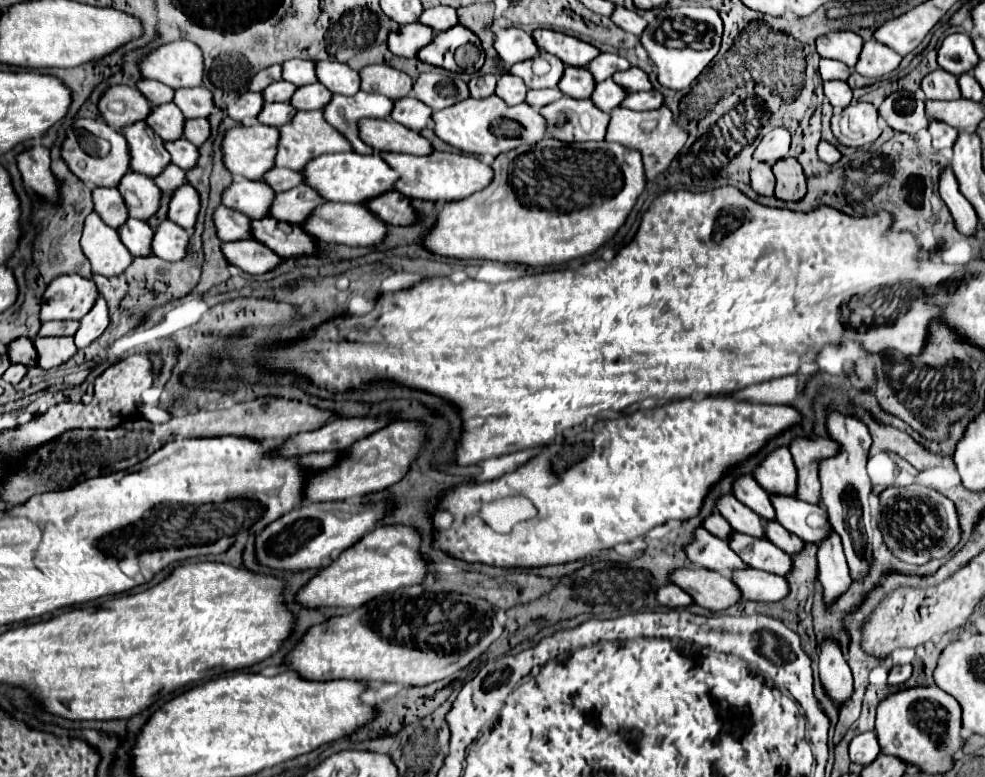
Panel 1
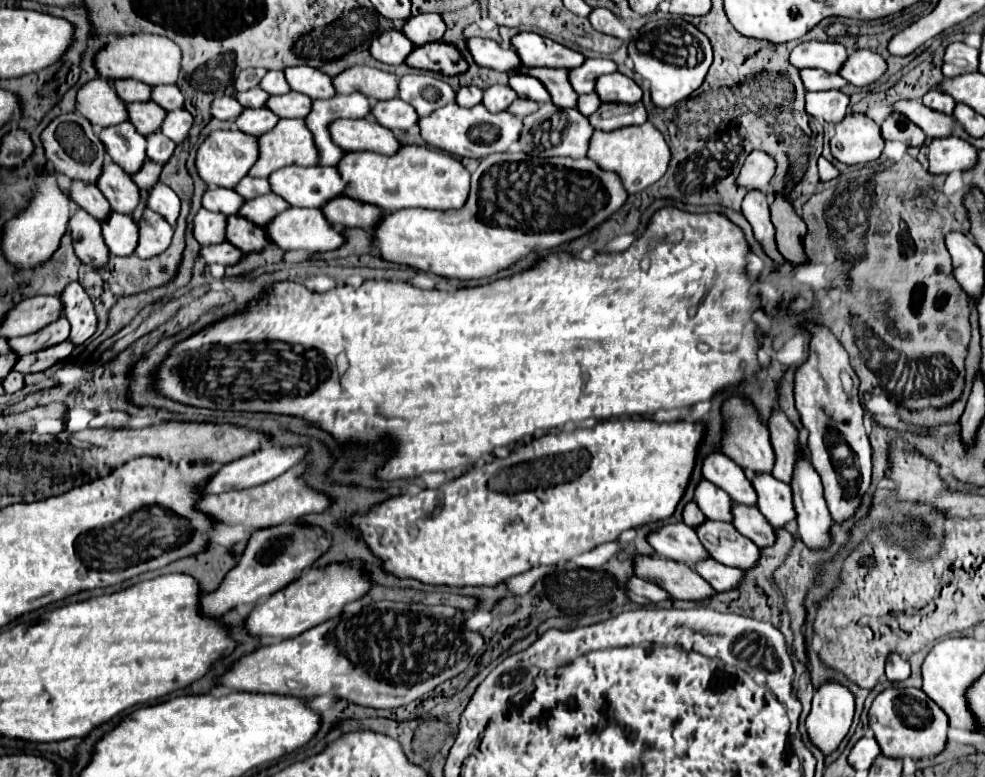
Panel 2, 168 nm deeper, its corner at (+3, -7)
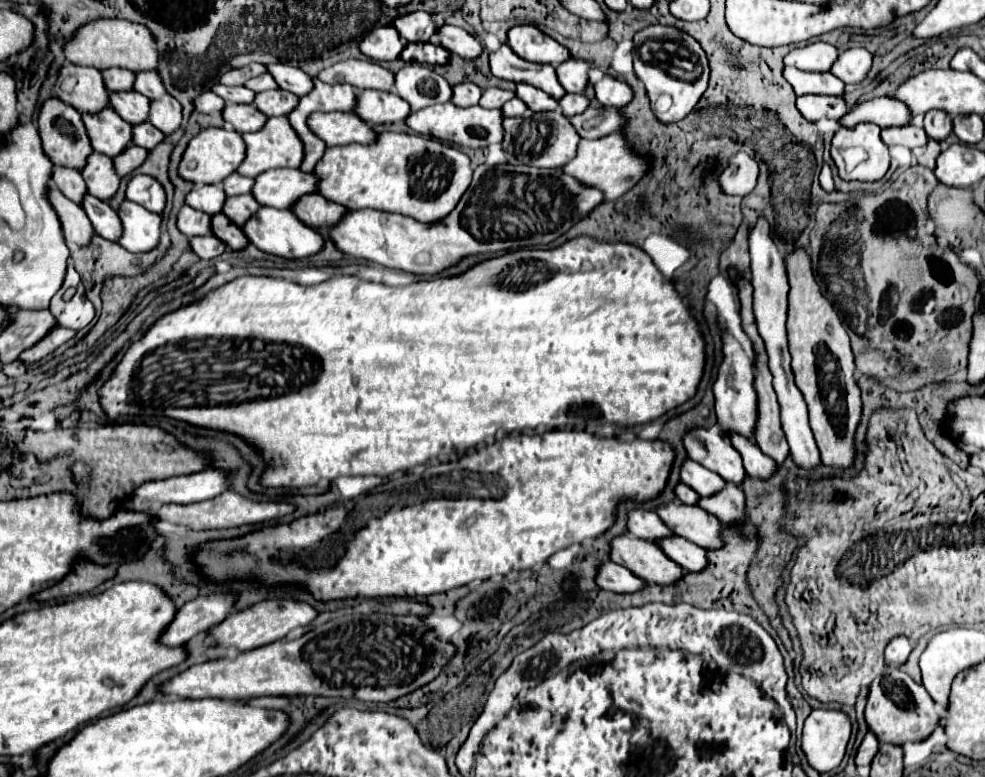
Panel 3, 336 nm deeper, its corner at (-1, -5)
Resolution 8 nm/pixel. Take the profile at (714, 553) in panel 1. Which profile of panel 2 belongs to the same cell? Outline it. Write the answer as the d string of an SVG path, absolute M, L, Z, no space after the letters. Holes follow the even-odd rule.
M684 522L658 528L648 536L648 542L654 546L656 554L674 562L684 562L690 568L702 560L712 558L710 552L702 546L698 534L692 528L684 526Z

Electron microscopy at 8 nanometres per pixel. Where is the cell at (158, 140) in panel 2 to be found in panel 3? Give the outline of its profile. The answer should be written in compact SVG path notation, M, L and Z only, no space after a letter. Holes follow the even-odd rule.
M140 122L140 124L132 126L132 144L136 144L136 146L152 150L162 140L164 140L164 134L160 130L152 128L152 124L148 124L148 122Z

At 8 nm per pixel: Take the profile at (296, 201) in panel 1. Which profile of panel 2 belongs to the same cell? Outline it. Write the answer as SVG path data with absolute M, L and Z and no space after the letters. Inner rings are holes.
M264 194L260 198L248 200L240 208L240 216L248 218L250 222L254 222L258 226L266 226L268 222L272 222L272 218L276 218L280 212L284 212L288 208L290 208L290 204L284 202L284 198L280 198L276 194Z

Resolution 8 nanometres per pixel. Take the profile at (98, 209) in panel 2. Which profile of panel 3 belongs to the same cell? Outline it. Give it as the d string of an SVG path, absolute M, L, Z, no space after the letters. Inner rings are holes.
M54 166L52 180L54 180L54 184L60 188L60 192L66 198L70 198L72 202L80 204L86 188L84 188L84 180L82 180L82 176L80 176L78 170L64 168L64 166Z

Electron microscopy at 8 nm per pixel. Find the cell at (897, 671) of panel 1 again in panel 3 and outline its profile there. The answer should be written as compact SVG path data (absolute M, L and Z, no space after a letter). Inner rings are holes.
M894 636L884 650L888 664L904 664L910 652L912 652L912 642L906 636Z

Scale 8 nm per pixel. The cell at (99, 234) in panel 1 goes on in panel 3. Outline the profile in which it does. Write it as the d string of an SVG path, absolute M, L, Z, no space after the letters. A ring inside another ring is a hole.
M52 180L48 182L48 202L52 204L54 212L58 214L58 220L62 224L62 232L64 232L66 240L70 240L78 246L88 244L88 240L92 238L92 232L94 232L88 216L76 202L68 200L56 188L56 184L52 184Z

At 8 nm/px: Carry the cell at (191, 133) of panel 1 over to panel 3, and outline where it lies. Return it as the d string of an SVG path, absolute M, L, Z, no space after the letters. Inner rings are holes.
M162 96L150 102L148 122L160 132L172 134L180 126L180 120L182 120L182 108L178 100L174 100L172 96Z

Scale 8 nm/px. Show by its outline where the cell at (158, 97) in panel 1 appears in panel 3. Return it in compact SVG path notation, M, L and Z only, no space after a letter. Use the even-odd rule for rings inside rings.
M106 68L102 70L102 78L108 90L120 92L120 90L132 90L132 80L134 72L124 70L124 68Z

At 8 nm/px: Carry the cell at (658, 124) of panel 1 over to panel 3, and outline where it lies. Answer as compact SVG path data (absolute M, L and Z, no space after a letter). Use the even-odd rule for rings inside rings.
M614 132L598 140L580 140L576 156L562 170L580 184L600 190L604 194L604 202L610 202L626 194L642 178L642 174L648 170L648 158L634 154L628 148L628 142L618 132Z

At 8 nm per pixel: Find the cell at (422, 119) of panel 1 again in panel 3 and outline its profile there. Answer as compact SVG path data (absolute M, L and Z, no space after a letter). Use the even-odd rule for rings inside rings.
M360 90L356 96L354 112L368 124L390 124L406 120L410 114L408 102L400 100L400 96L392 92L380 92L380 90Z

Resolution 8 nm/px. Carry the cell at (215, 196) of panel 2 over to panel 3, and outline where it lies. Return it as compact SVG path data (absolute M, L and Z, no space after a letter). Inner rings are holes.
M200 186L200 188L194 188L188 196L186 196L186 204L194 210L200 210L200 212L208 212L210 216L212 214L218 214L222 204L224 204L226 196L224 196L224 190L220 186Z

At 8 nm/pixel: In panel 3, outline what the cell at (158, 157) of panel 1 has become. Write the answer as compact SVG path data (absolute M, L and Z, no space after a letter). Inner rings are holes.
M104 108L96 114L82 114L82 122L92 148L110 158L120 154L132 142L132 126L124 122L112 108Z

